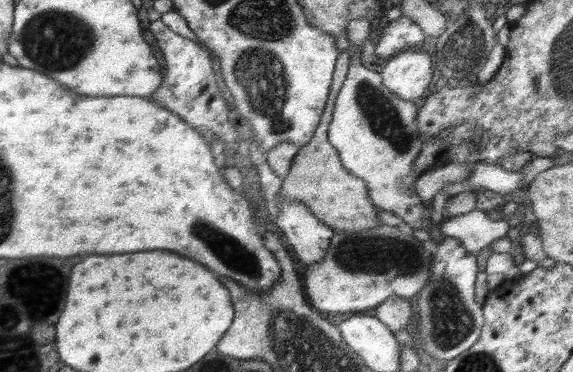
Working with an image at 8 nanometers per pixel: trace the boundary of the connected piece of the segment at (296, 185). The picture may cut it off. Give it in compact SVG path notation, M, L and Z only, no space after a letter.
M350 50L339 52L336 64L334 64L328 103L324 114L322 114L320 124L315 128L315 132L312 138L308 140L308 144L304 144L298 154L294 156L292 166L290 166L288 174L283 178L283 183L279 190L284 199L304 203L312 211L312 215L337 232L368 230L380 226L378 210L368 196L366 181L354 176L344 168L338 151L330 144L327 137L335 108L336 96L348 74L351 53Z

